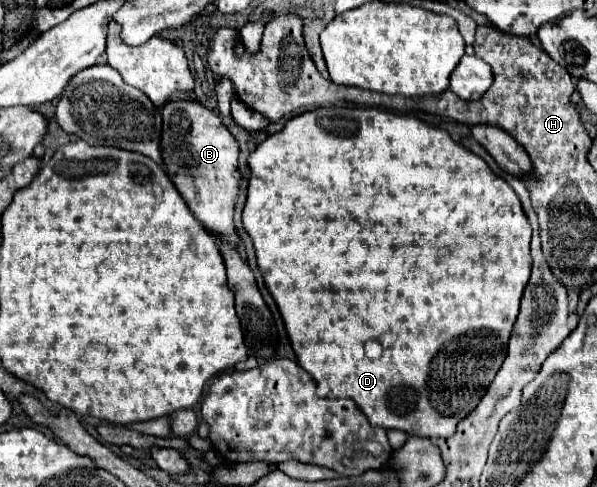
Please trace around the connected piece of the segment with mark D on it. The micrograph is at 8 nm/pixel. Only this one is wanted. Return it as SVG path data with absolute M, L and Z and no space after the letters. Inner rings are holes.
M322 107L296 115L282 131L268 135L268 139L256 147L248 157L248 165L250 181L242 223L254 241L258 267L282 313L298 363L318 385L316 393L320 397L354 399L372 427L400 429L408 435L432 439L454 435L458 421L480 403L506 359L512 327L520 311L520 299L530 279L532 229L514 189L496 175L484 159L456 143L446 129L426 125L412 115L392 115L374 107ZM368 339L378 339L384 347L382 357L376 361L366 359L364 355L364 343Z

